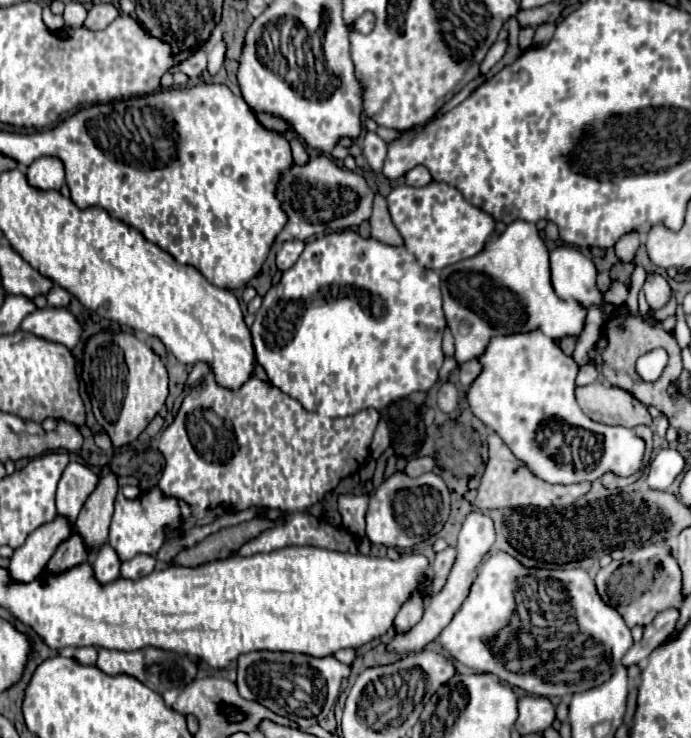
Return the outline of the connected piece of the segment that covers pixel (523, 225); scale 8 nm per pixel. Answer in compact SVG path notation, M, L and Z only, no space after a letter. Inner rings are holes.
M516 220L508 224L500 236L486 242L482 252L444 268L440 280L444 314L456 342L458 362L478 358L484 344L498 334L540 328L546 336L560 340L568 334L578 336L584 326L586 310L574 300L556 296L550 282L548 248L532 222Z

